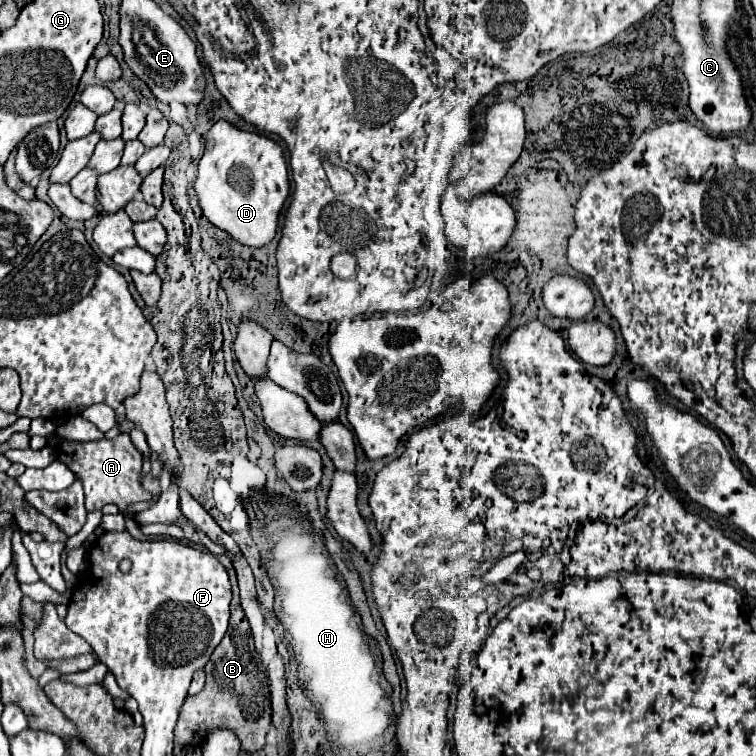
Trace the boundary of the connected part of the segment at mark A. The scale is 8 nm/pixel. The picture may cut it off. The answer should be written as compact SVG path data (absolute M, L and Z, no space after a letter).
M120 433L114 439L100 439L94 443L78 443L65 440L57 452L57 459L66 463L84 485L85 507L88 511L102 509L106 503L116 503L120 511L132 501L148 501L152 495L140 487L142 455L130 441L128 433Z

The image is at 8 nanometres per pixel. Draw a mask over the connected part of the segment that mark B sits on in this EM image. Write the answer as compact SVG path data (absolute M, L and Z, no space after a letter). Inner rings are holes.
M220 557L222 565L230 573L232 581L232 605L230 605L230 627L226 631L226 637L220 641L220 645L214 649L208 665L206 665L206 685L202 693L194 697L186 697L186 705L182 707L182 713L178 717L178 725L174 729L174 745L176 747L202 747L204 739L216 731L216 729L228 729L240 739L240 749L246 753L256 753L264 747L264 737L270 727L270 693L266 693L266 667L260 659L260 655L254 649L250 625L246 621L246 615L240 605L238 595L238 583L232 563L226 557ZM244 695L246 695L246 717L244 713Z

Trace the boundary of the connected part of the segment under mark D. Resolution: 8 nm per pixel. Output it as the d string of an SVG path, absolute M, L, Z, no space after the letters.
M220 119L206 131L204 155L198 161L194 193L202 213L238 243L262 247L274 239L278 213L290 193L288 167L280 145L268 137L242 131Z

